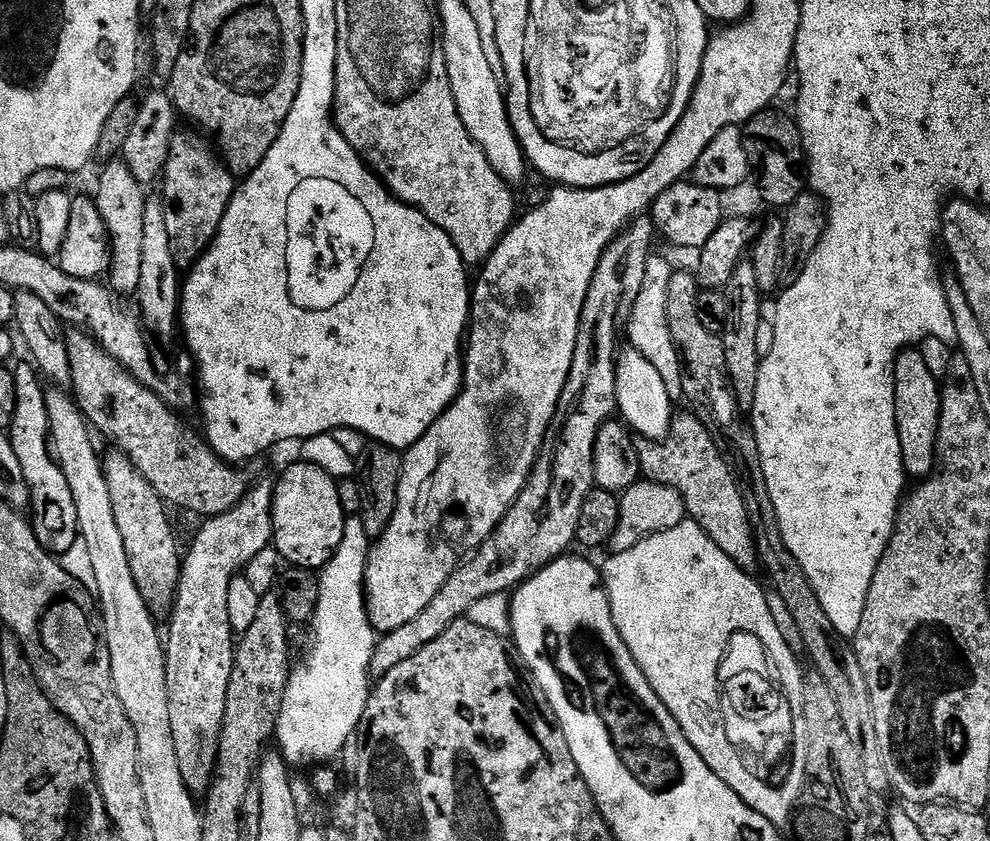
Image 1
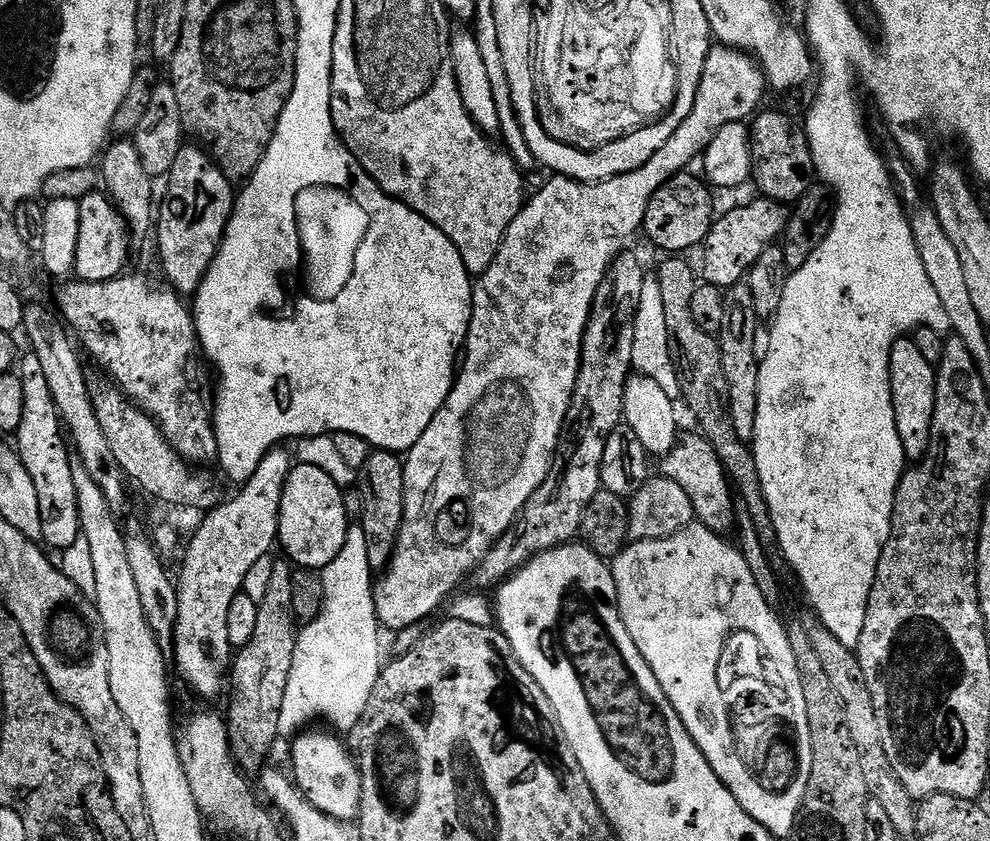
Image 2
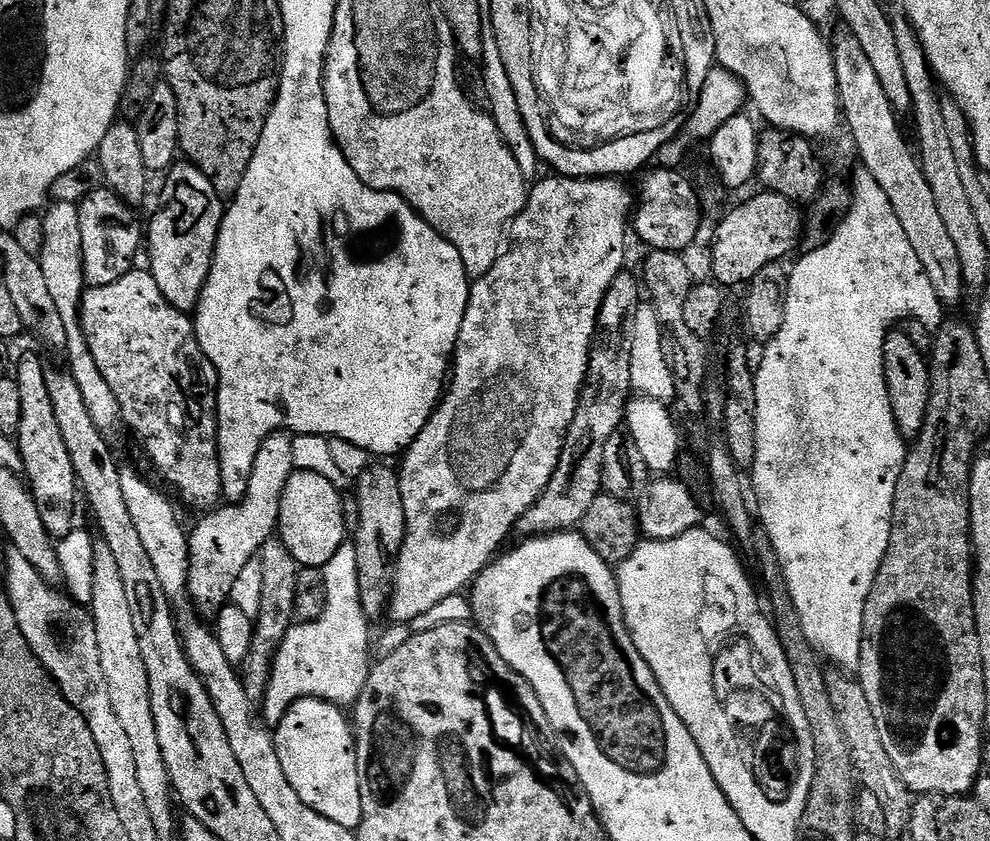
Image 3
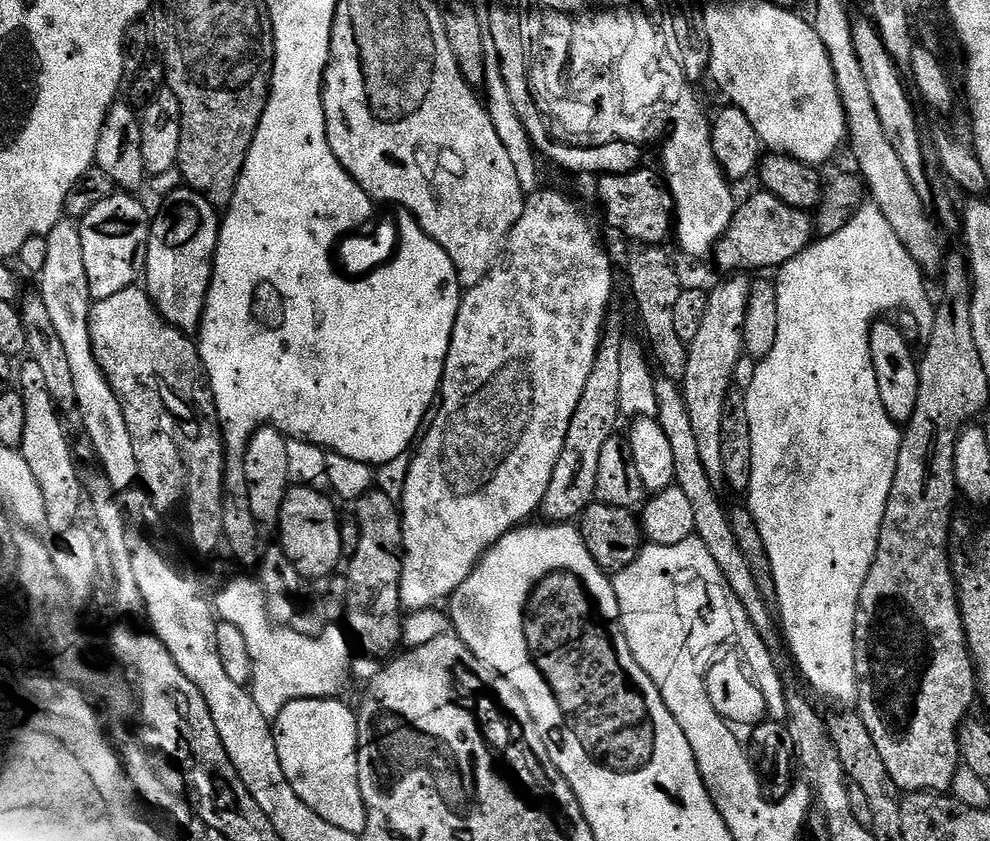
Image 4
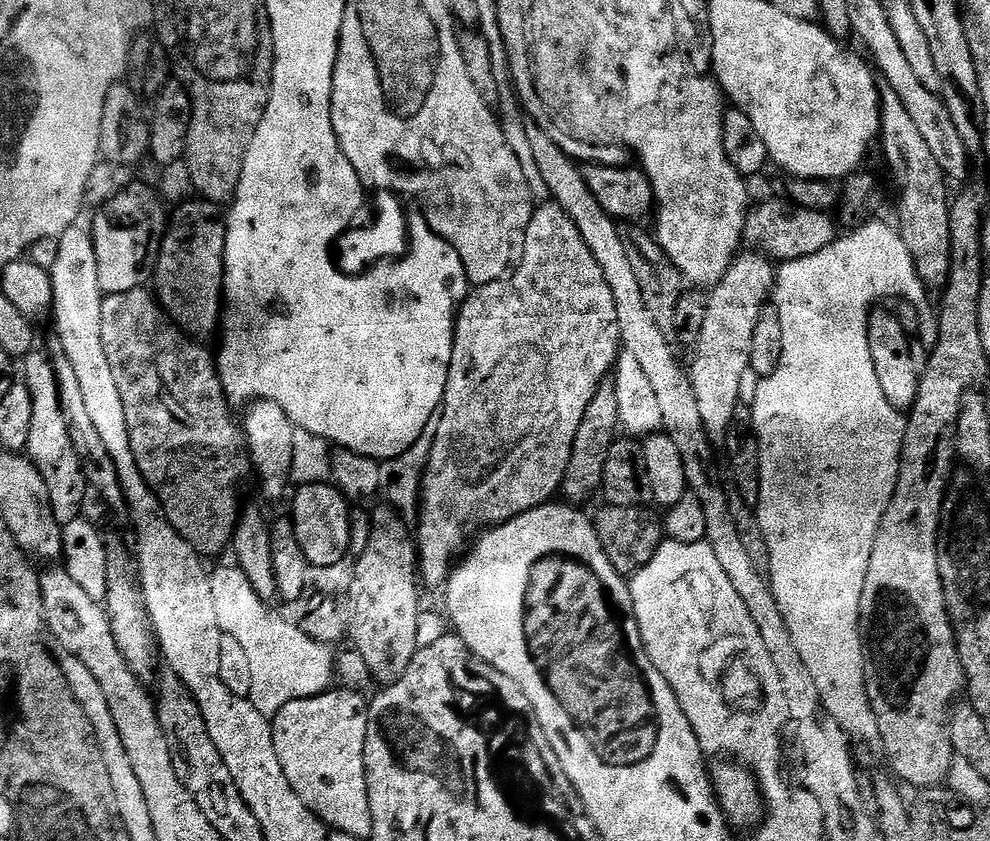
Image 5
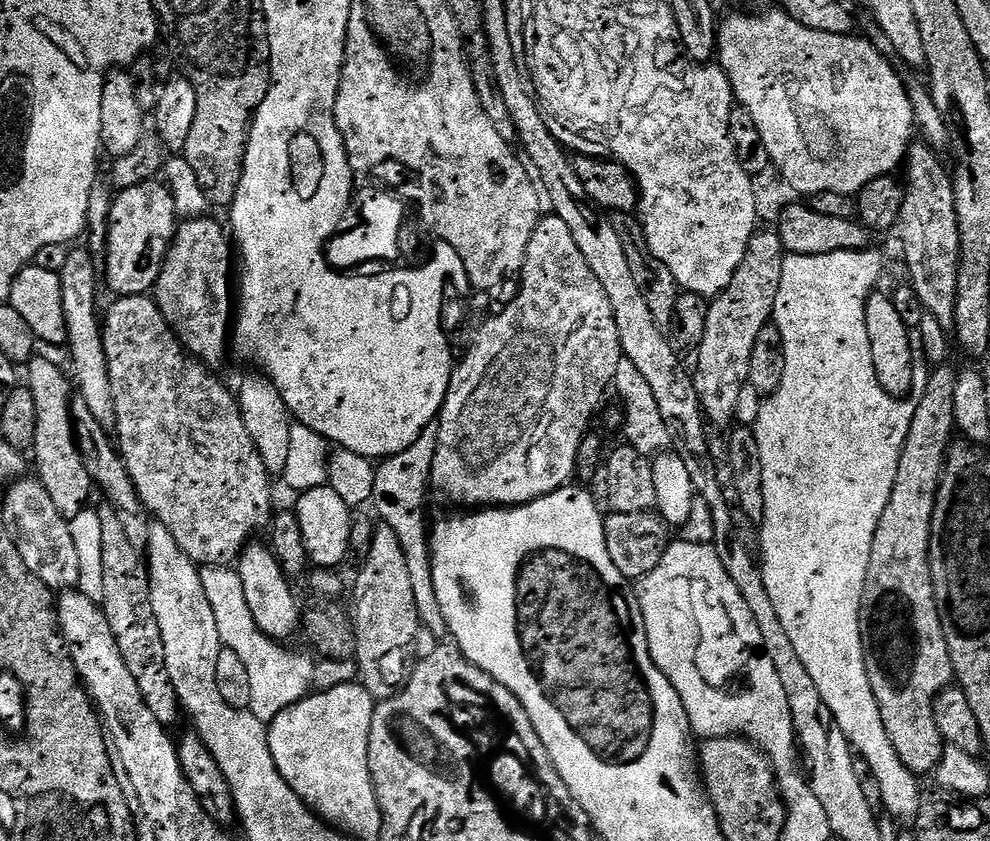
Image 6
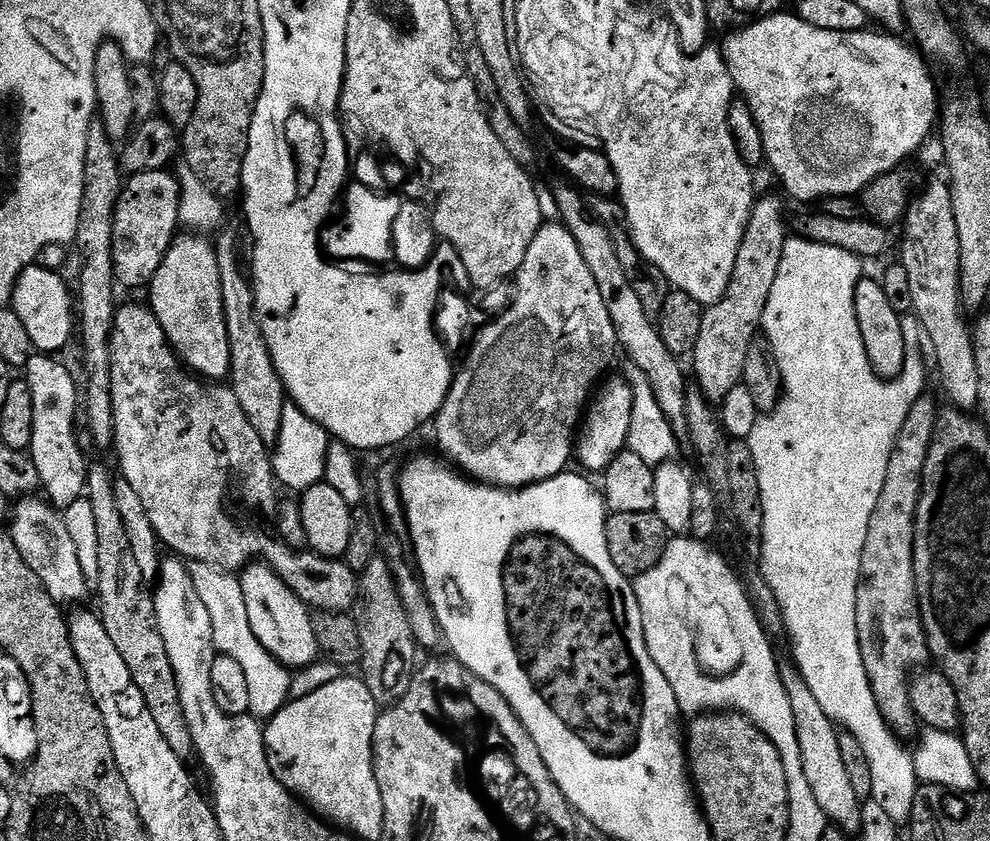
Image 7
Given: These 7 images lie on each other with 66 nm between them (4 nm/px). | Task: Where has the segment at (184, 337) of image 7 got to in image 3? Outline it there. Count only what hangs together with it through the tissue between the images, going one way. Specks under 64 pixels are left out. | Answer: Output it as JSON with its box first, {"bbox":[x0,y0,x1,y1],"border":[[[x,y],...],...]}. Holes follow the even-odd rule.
{"bbox":[146,162,226,313],"border":[[[180,162],[167,173],[164,201],[146,224],[146,256],[162,298],[179,312],[195,313],[212,269],[216,243],[226,211],[225,201],[214,190],[210,178],[194,165]]]}

